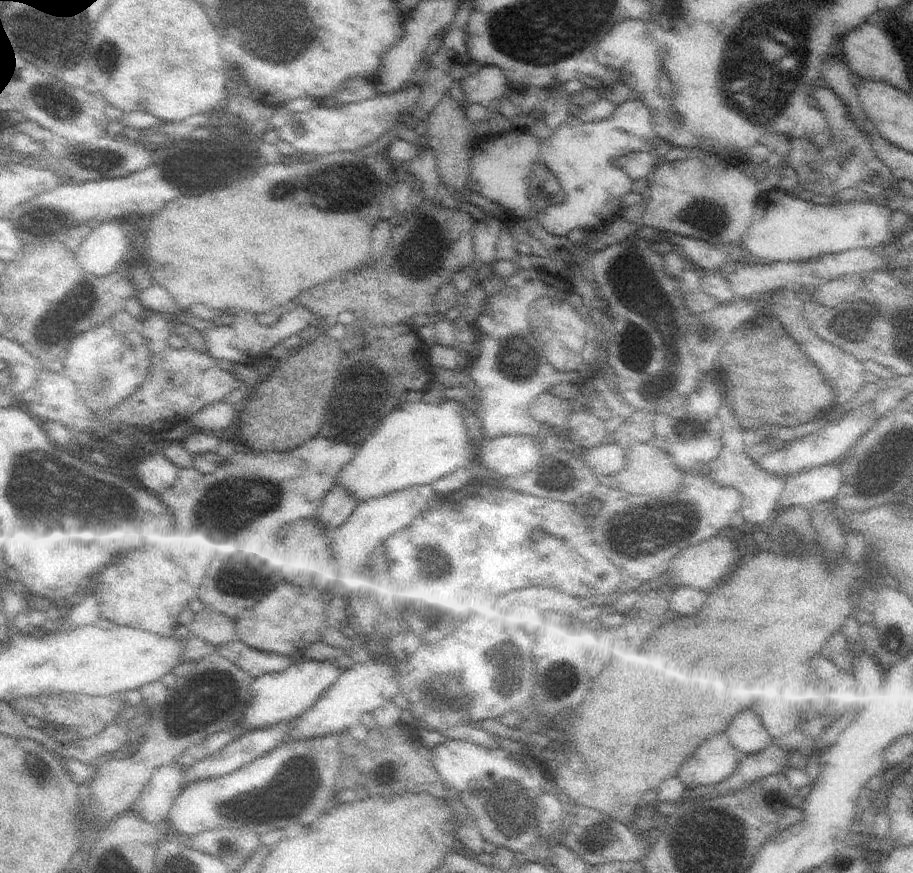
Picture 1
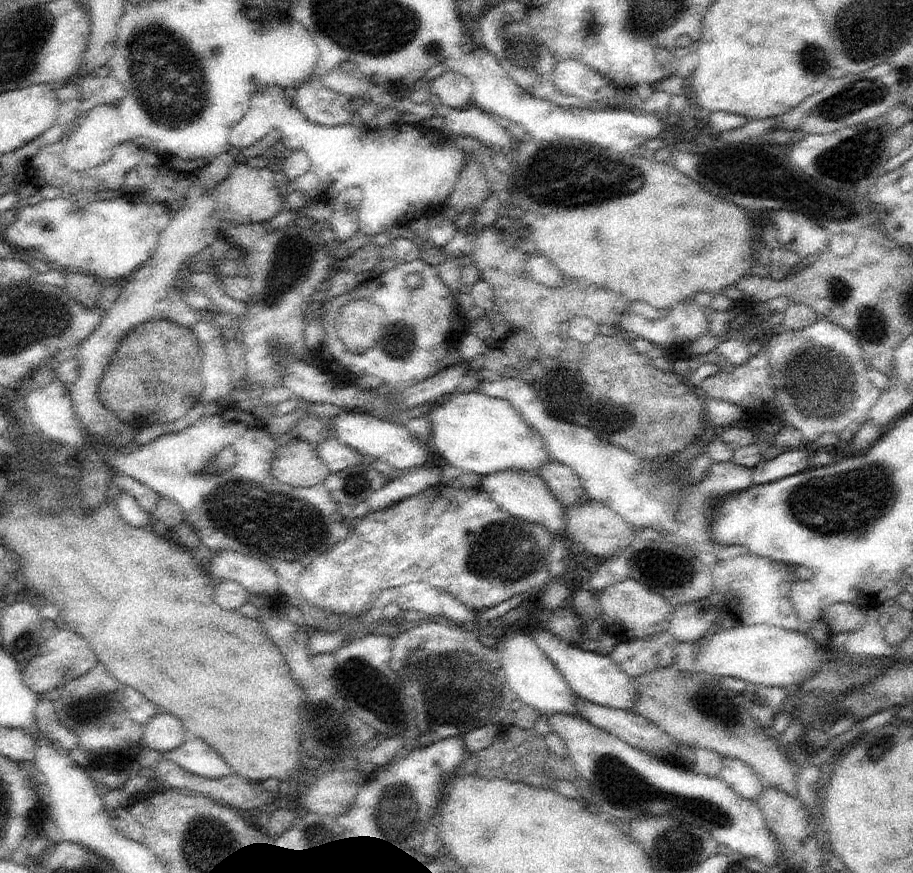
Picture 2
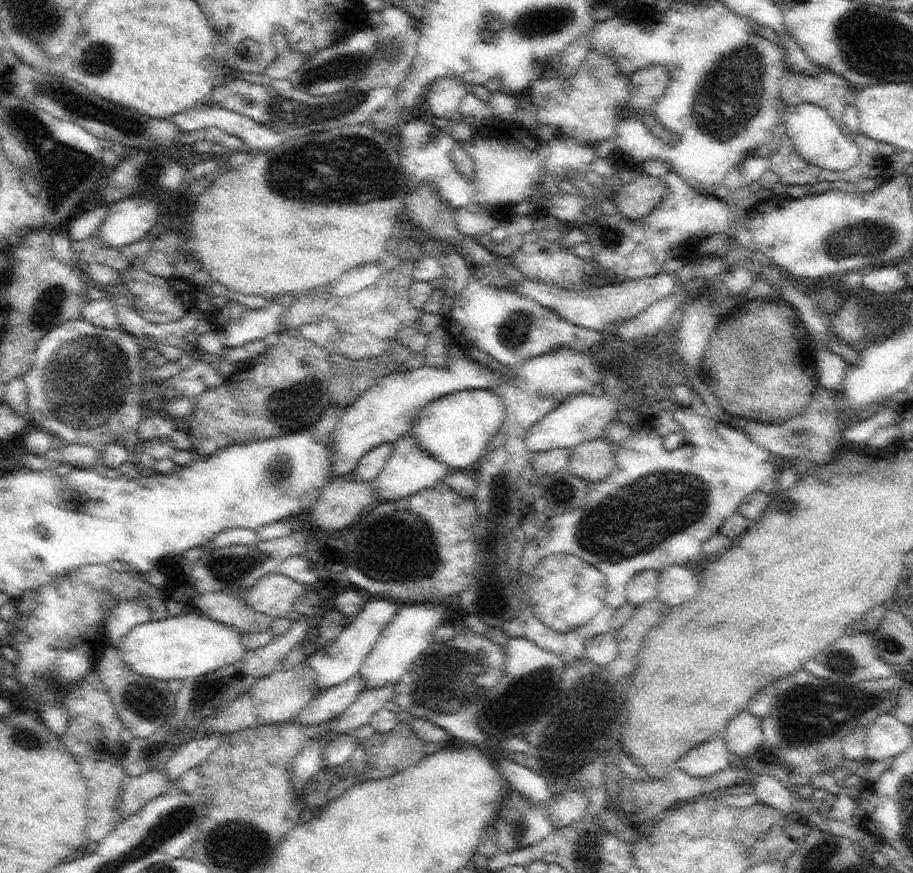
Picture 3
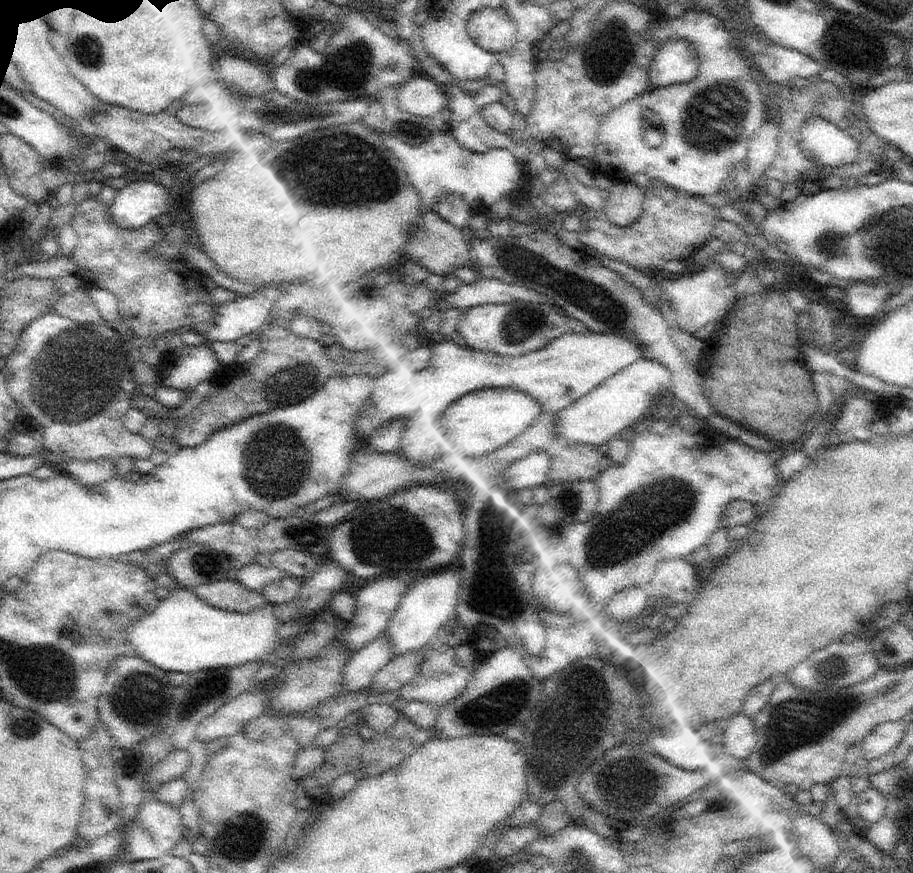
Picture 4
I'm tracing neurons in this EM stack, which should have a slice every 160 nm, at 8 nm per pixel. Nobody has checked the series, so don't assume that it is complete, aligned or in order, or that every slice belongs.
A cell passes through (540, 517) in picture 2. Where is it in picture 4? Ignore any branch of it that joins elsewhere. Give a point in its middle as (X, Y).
(425, 439)

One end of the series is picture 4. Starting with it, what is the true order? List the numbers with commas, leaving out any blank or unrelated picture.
4, 3, 2, 1

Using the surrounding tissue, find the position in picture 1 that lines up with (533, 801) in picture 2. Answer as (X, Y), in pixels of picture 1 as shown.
(374, 800)

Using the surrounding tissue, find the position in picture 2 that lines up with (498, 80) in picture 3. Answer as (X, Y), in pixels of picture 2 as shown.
(414, 80)

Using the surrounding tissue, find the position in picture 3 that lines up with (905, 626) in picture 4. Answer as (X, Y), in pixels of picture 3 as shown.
(902, 622)

